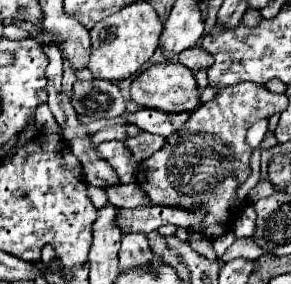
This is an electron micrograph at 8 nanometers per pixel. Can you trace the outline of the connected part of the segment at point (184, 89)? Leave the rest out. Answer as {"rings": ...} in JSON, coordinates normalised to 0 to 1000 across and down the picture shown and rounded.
{"rings":[[[557,218],[557,225],[529,225],[509,246],[495,246],[447,303],[447,338],[467,366],[481,366],[488,380],[529,380],[529,387],[557,387],[557,394],[660,394],[687,373],[687,331],[680,331],[680,296],[674,275],[660,261],[660,246],[646,246],[625,225],[598,225],[598,218]]]}

